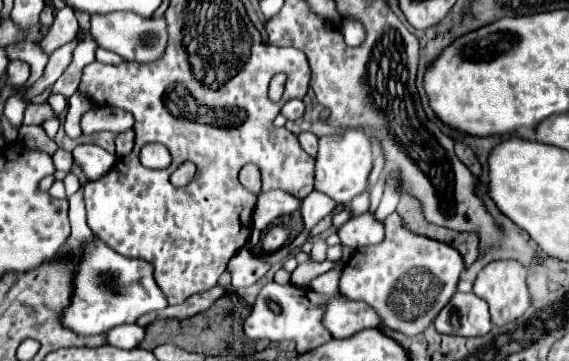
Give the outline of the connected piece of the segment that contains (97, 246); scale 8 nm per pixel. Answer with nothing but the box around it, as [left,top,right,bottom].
[58,191,168,335]

